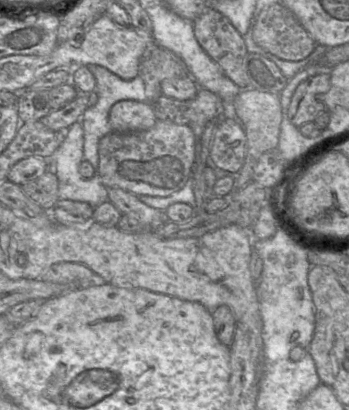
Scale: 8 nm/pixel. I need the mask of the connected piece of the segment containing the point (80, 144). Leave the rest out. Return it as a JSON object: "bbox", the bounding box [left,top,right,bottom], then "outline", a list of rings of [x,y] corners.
{"bbox":[49,120,108,207],"outline":[[[81,120],[67,129],[67,136],[59,148],[49,158],[49,171],[58,178],[58,197],[61,200],[87,202],[92,207],[108,201],[108,188],[103,184],[100,176],[95,174],[90,179],[84,179],[79,173],[79,167],[84,160],[84,131]]]}

